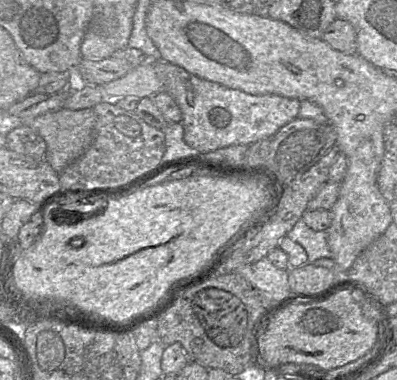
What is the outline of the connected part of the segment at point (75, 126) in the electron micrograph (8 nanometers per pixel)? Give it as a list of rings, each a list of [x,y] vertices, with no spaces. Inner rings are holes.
[[[63,107],[36,117],[29,127],[44,139],[47,146],[45,159],[57,173],[60,173],[91,145],[94,139],[95,115],[92,108],[69,110]]]

